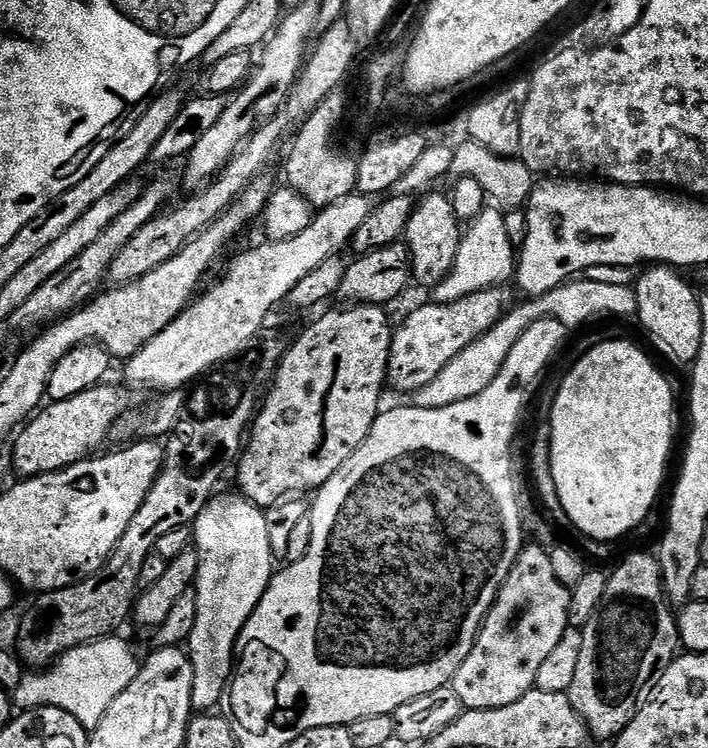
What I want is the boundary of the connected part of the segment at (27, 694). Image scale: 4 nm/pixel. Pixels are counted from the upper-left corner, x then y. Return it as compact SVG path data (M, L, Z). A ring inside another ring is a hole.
M113 634L104 637L103 640L83 644L67 652L51 666L33 671L31 674L25 674L14 693L15 707L20 710L34 708L66 710L66 714L78 718L78 722L83 728L93 730L98 727L106 710L110 710L110 702L114 702L114 698L118 698L118 694L122 694L122 690L126 690L126 686L130 686L130 682L134 682L134 678L140 672L141 661L136 660L131 646L126 641L119 640L118 637L119 635Z

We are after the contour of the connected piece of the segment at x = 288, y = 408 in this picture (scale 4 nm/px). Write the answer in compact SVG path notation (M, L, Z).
M375 304L340 307L344 308L318 317L297 340L291 341L267 389L268 397L265 400L263 397L250 425L234 473L239 495L260 509L308 494L304 492L315 493L362 446L366 434L370 434L370 426L374 426L382 411L380 395L386 392L393 321L388 321L384 313L387 311Z

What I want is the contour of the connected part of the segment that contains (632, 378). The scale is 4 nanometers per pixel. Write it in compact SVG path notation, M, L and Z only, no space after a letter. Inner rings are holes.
M608 340L605 344L596 344L568 373L556 392L556 401L552 404L552 473L558 498L568 515L568 524L577 528L580 536L589 536L591 540L616 542L619 536L632 532L652 512L656 499L660 496L660 487L664 484L664 471L668 468L668 455L672 452L672 388L668 380L652 365L652 360L636 344L628 340Z

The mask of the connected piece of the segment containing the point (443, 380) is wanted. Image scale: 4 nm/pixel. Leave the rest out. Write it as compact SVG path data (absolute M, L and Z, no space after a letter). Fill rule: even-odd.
M573 278L560 287L550 290L541 296L533 296L521 306L513 306L507 316L500 320L482 338L470 342L458 358L447 363L436 378L431 379L422 390L414 394L414 404L417 408L441 408L454 406L454 402L462 402L466 398L474 398L474 394L482 394L490 382L504 368L506 354L514 350L514 342L530 330L530 326L539 320L557 320L562 322L566 330L580 328L591 322L595 316L636 316L636 290L632 286L606 286L606 282L594 282L587 278Z

